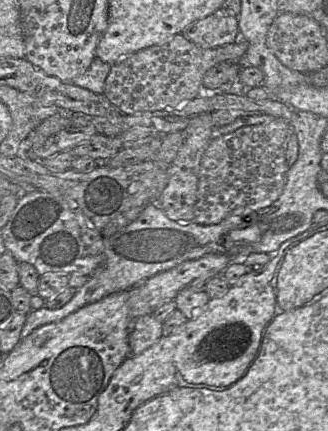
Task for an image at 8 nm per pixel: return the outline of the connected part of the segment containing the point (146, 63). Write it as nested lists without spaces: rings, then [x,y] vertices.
[[[182,34],[167,42],[139,50],[111,66],[105,80],[104,96],[122,114],[136,115],[179,107],[198,97],[205,73],[221,62],[244,62],[248,42],[238,37],[233,44],[215,48],[202,48]]]

